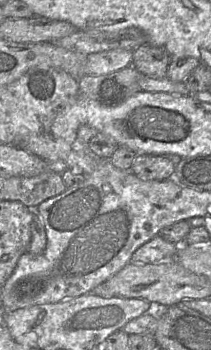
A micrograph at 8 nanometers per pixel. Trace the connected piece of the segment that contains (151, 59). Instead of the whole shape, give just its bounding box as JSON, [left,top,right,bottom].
[131,45,171,79]

